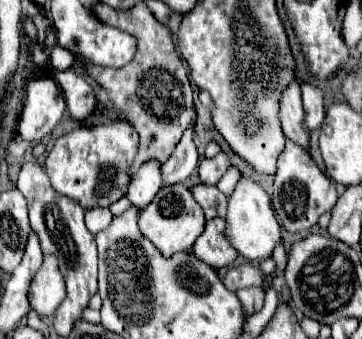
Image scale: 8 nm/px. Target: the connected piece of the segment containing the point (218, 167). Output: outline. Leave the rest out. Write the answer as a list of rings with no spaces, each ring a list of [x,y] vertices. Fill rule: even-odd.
[[[217,154],[213,158],[205,158],[201,164],[199,164],[199,178],[203,184],[207,186],[215,186],[217,180],[227,172],[229,168],[229,160],[225,154]]]

